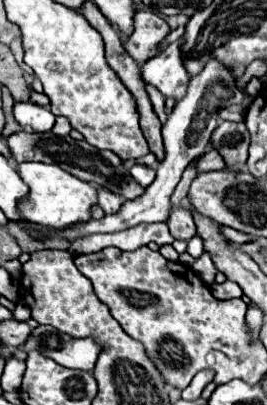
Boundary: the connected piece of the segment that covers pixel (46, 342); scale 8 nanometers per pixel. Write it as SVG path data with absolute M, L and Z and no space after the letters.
M39 325L37 329L33 329L27 343L21 345L19 349L39 351L51 357L61 367L83 369L83 371L93 371L99 351L103 351L103 347L95 339L91 337L75 339L57 331L51 325Z

